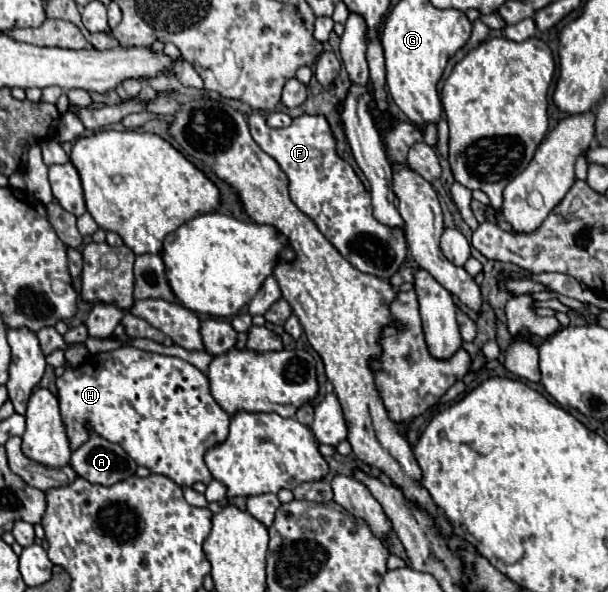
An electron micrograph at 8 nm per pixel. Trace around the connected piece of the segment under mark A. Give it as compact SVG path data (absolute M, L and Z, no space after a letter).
M90 433L88 441L72 453L70 465L80 477L84 477L90 483L98 483L98 485L114 485L118 481L124 481L136 475L136 469L138 469L138 463L132 457L128 457L128 453L118 443L106 441L104 437L98 437L96 433Z

